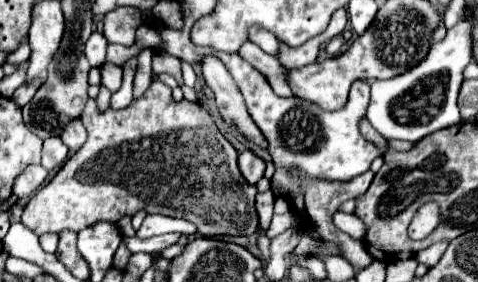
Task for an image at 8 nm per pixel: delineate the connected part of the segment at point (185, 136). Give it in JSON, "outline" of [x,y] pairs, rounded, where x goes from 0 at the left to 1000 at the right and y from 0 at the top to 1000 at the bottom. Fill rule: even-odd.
{"outline":[[[324,280],[295,351],[282,351],[270,379],[249,394],[224,387],[207,401],[199,387],[199,351],[186,351],[169,422],[186,472],[178,514],[132,578],[115,628],[90,656],[48,741],[44,791],[73,833],[123,826],[136,812],[161,826],[203,784],[245,791],[257,762],[282,762],[295,741],[308,755],[391,777],[408,791],[416,833],[429,840],[538,826],[538,663],[513,649],[496,592],[492,521],[458,472],[429,379],[387,351],[366,365],[358,309]]]}

